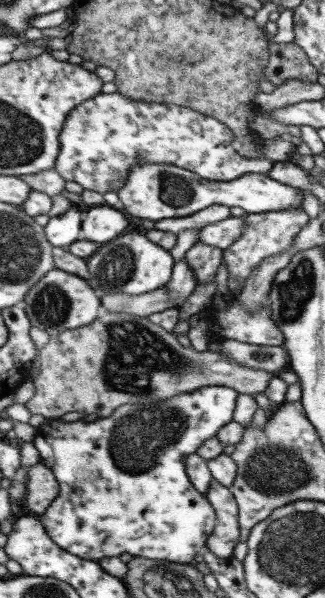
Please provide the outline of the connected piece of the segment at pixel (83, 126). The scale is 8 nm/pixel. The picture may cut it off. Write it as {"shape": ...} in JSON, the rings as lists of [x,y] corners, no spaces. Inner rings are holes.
{"shape":[[[101,92],[69,111],[58,135],[58,154],[53,168],[65,181],[75,181],[83,190],[100,194],[119,189],[121,185],[109,185],[107,181],[123,183],[129,168],[139,162],[171,164],[213,181],[231,181],[244,173],[265,174],[271,169],[273,162],[267,158],[245,158],[231,150],[228,145],[233,138],[227,125],[197,113],[197,110],[188,106],[173,105],[172,102],[139,101],[123,97],[117,92]]]}

